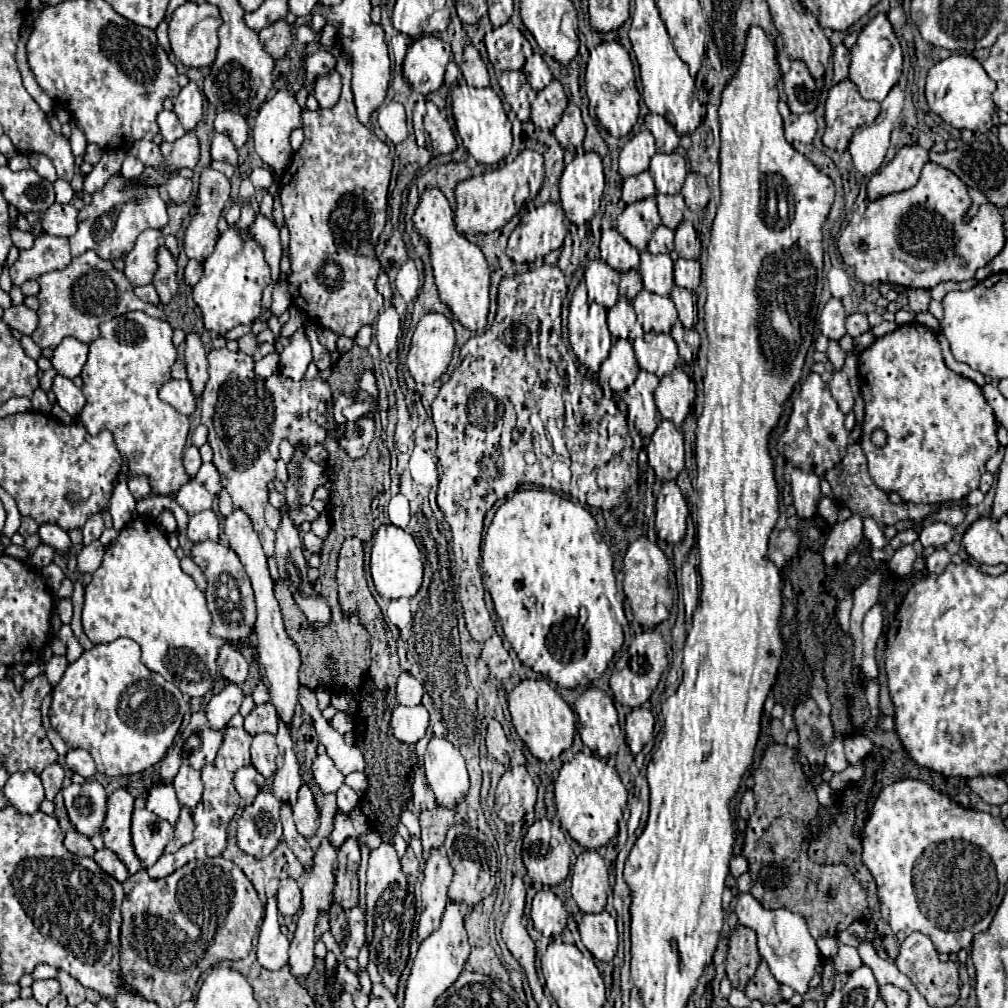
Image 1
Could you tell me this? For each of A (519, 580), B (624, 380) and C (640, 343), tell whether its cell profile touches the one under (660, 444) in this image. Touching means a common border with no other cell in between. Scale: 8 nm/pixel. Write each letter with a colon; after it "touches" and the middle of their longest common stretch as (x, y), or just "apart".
A: apart
B: apart
C: apart

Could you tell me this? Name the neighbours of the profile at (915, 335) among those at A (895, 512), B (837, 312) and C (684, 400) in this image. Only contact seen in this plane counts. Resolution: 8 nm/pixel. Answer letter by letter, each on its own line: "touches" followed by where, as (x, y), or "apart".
A: touches (868, 471)
B: apart
C: apart

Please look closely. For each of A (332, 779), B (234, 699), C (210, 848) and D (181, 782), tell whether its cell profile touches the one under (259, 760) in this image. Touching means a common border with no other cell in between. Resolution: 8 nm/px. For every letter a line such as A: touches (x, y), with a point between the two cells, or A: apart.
A: apart
B: apart
C: touches (249, 750)
D: apart

